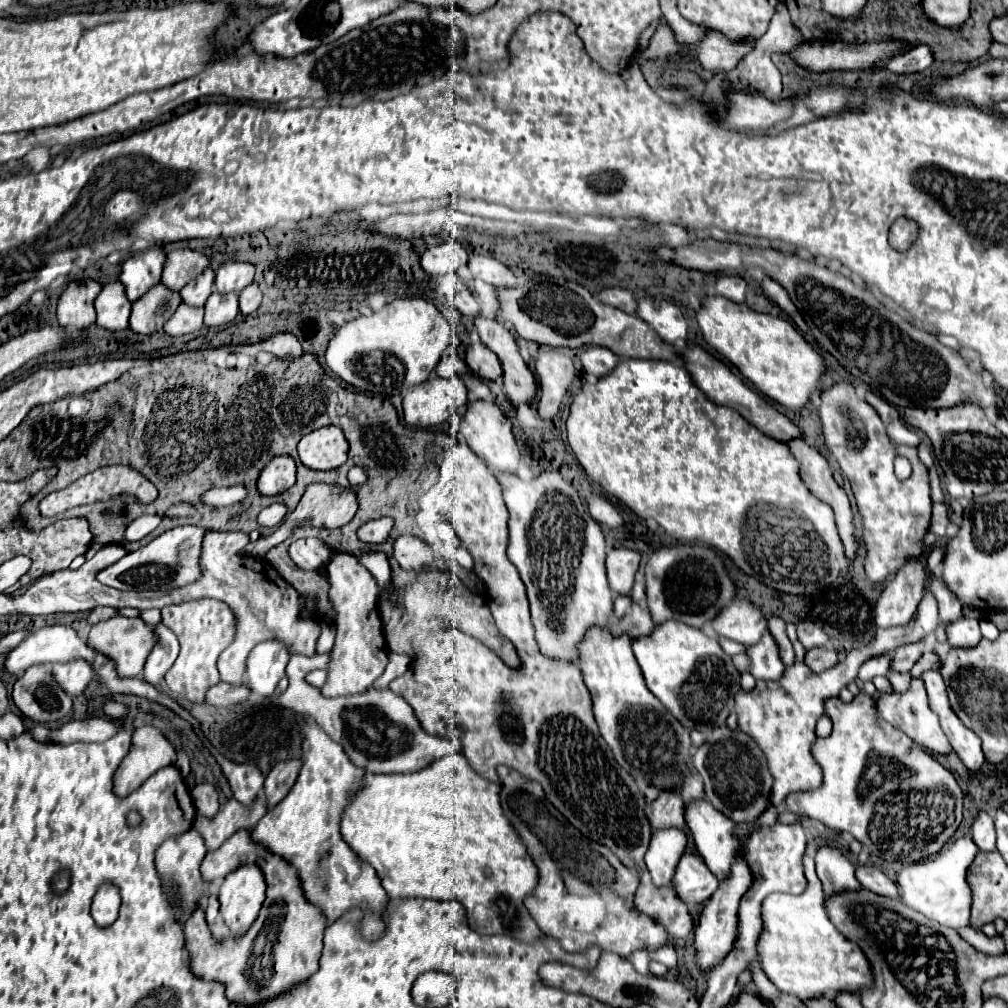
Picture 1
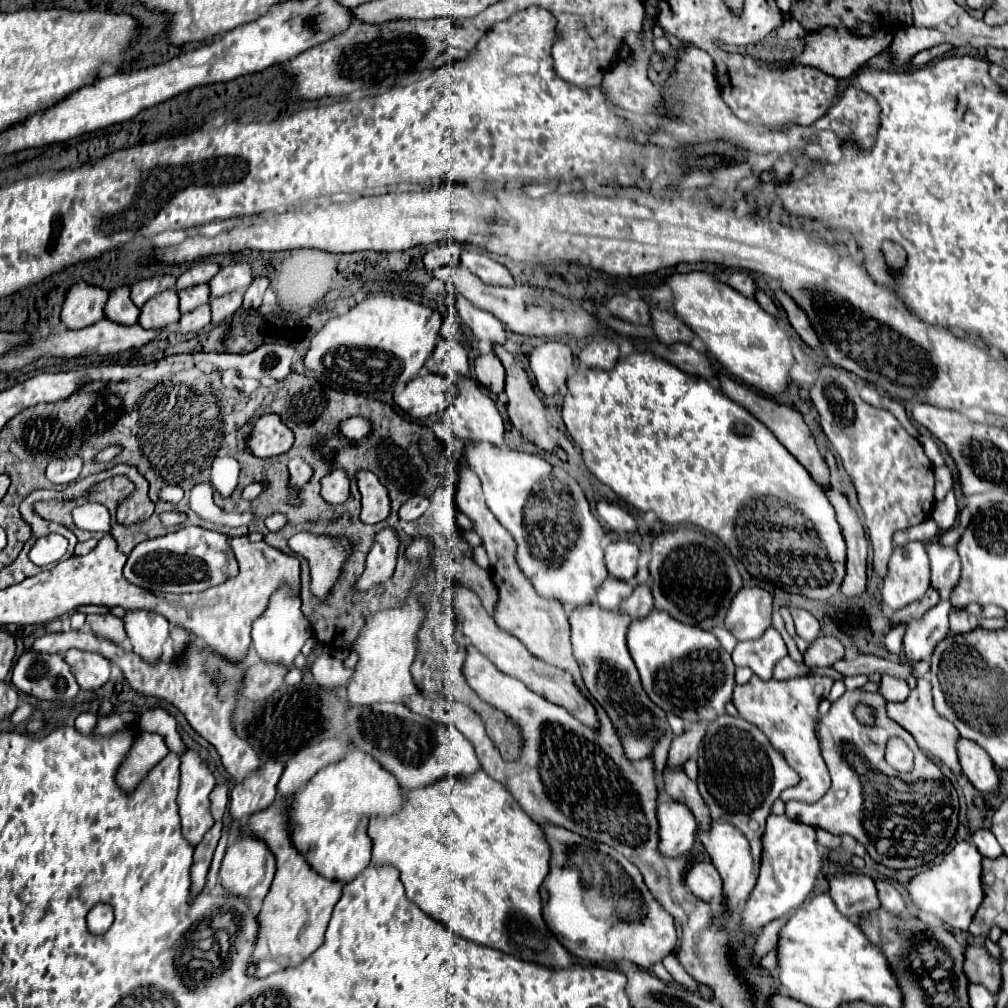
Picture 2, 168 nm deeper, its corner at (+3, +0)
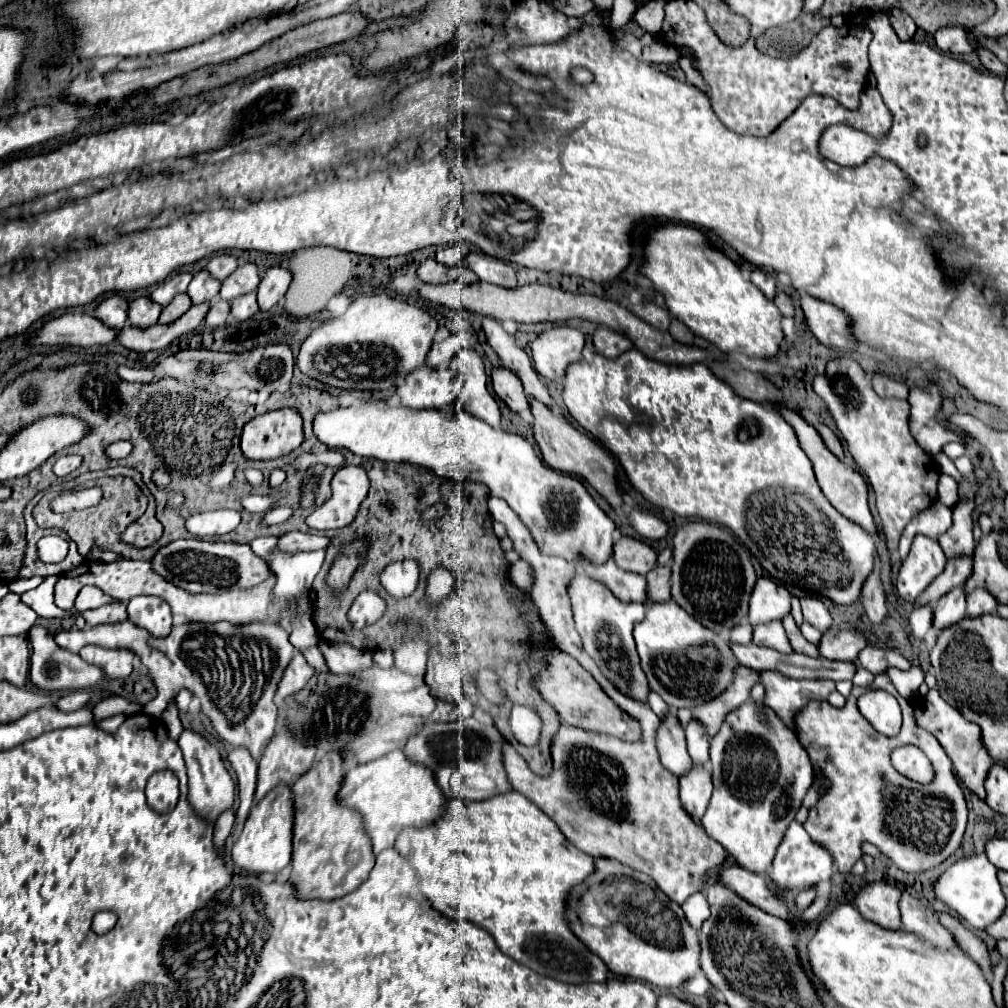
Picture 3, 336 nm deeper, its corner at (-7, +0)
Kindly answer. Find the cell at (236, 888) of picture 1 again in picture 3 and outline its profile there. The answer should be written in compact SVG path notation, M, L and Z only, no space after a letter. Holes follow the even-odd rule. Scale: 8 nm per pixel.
M277 787L251 807L251 813L245 821L245 827L239 839L233 845L231 857L233 863L251 875L279 875L291 863L291 827L293 827L293 805L291 805L291 789Z

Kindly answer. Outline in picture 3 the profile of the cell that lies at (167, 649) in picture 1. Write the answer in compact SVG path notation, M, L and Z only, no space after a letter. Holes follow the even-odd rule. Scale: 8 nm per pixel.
M135 597L127 605L129 621L149 631L151 637L167 637L173 629L173 615L169 605L159 597Z

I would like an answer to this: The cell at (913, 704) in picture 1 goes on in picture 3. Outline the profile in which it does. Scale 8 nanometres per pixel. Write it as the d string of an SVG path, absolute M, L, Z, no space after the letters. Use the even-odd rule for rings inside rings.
M929 689L929 693L925 697L921 697L915 703L915 721L919 727L927 729L945 749L947 757L953 761L953 767L957 769L959 779L971 789L975 791L981 799L985 799L985 789L983 789L983 781L987 777L987 771L993 763L993 759L987 755L987 751L983 751L983 745L979 743L979 727L967 719L963 719L963 715L959 715L959 711L955 711L941 695L937 689ZM977 753L983 753L977 757Z

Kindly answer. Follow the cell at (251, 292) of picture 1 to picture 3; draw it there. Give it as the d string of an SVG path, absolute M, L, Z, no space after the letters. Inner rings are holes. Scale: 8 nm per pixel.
M271 267L257 289L257 303L261 311L269 311L285 295L291 283L291 273L281 267Z

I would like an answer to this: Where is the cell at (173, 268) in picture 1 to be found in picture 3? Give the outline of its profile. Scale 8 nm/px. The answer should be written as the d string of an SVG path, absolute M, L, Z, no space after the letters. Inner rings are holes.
M217 255L217 257L209 259L205 271L209 271L211 277L215 277L217 281L223 281L237 269L237 265L239 265L237 257L233 257L233 255Z

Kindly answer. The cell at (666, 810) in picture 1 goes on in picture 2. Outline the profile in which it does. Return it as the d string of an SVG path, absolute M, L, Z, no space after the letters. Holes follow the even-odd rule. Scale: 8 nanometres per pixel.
M687 723L683 735L677 735L671 743L669 751L669 765L683 765L689 757L697 755L697 749L705 737L707 723Z

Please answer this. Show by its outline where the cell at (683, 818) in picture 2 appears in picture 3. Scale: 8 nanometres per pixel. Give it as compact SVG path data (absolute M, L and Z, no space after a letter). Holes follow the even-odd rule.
M693 765L691 775L679 779L681 805L695 821L701 821L701 817L705 815L711 799L711 791L713 791L713 785L711 785L709 767Z

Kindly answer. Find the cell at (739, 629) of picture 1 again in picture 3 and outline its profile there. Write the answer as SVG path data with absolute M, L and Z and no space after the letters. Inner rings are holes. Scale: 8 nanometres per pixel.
M765 577L757 579L749 601L749 623L753 627L783 619L789 613L789 609L791 595L783 583Z

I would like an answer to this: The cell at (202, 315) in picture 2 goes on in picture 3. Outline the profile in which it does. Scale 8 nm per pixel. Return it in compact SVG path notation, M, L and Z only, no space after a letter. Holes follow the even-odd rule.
M215 299L215 303L211 303L211 307L209 307L209 311L203 319L203 325L209 327L209 329L215 329L215 327L225 325L227 317L229 317L229 303L221 301L221 299Z

